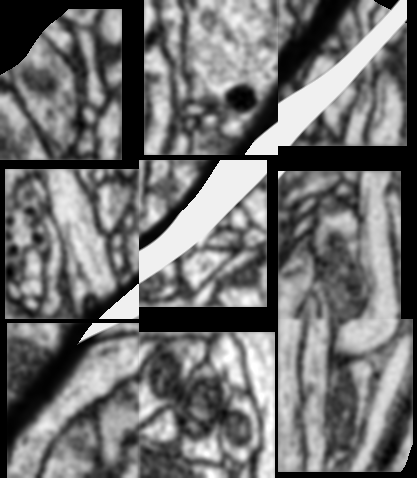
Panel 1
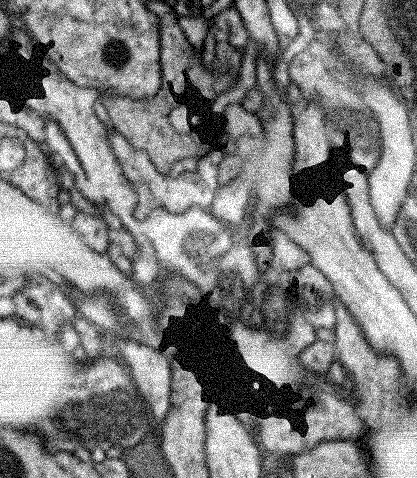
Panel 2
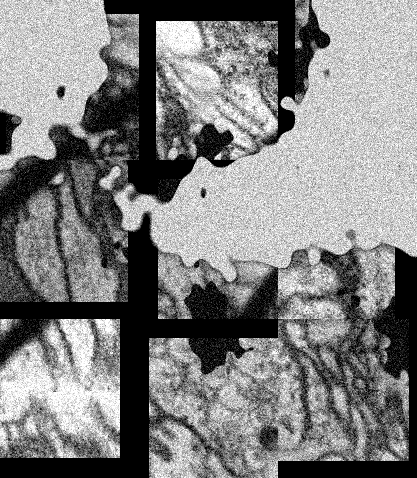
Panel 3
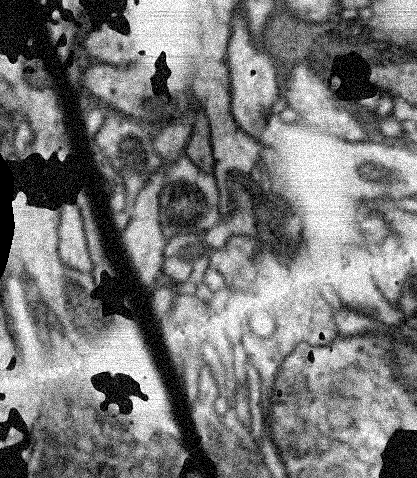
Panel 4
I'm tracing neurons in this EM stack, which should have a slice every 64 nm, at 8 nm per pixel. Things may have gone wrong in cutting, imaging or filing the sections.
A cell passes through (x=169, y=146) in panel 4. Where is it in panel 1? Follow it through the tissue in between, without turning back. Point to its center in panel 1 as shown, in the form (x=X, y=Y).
(x=163, y=429)

